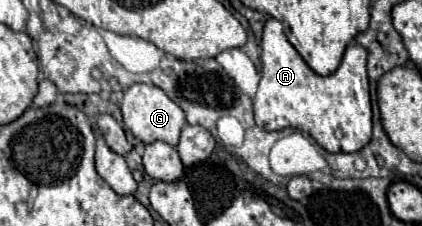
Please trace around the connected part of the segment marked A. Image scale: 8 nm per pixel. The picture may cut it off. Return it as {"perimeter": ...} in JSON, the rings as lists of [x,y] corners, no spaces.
{"perimeter":[[[268,19],[264,25],[264,37],[262,37],[262,79],[258,85],[258,93],[254,97],[254,119],[260,127],[270,131],[280,131],[286,127],[298,129],[302,133],[308,133],[314,137],[314,141],[326,149],[328,153],[356,153],[362,147],[370,143],[372,137],[372,111],[370,111],[370,91],[368,73],[368,49],[352,43],[346,47],[346,53],[342,57],[340,67],[328,75],[316,75],[306,61],[300,57],[300,53],[292,47],[292,43],[284,35],[284,27],[278,19]]]}

